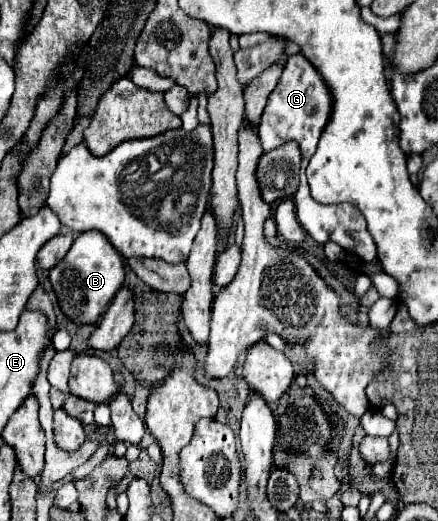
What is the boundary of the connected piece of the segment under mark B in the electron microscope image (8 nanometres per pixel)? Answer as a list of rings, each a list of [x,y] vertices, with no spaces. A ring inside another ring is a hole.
[[[82,232],[68,254],[50,270],[50,282],[66,318],[74,324],[98,324],[110,300],[124,282],[122,254],[100,232]]]

